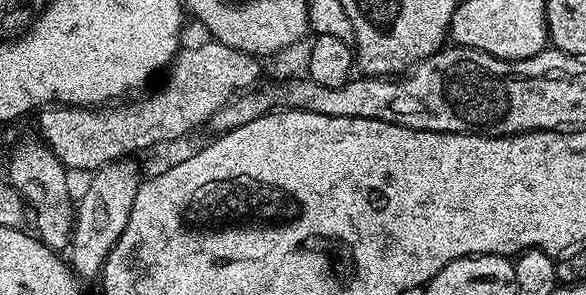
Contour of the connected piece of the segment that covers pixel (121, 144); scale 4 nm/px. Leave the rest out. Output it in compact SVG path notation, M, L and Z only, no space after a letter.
M207 38L204 44L195 44L192 48L180 47L162 77L163 85L156 92L143 94L148 96L135 98L140 100L94 108L44 107L38 113L42 139L67 170L76 168L90 174L114 160L130 157L130 152L143 152L146 148L179 140L194 128L202 124L204 127L221 106L260 83L263 68L259 64L262 63L256 57L233 50L233 46L220 44L214 38Z

